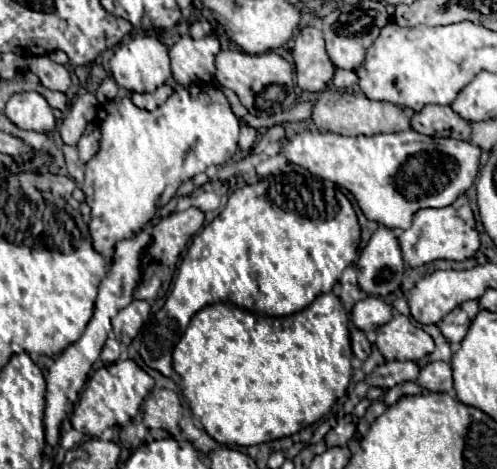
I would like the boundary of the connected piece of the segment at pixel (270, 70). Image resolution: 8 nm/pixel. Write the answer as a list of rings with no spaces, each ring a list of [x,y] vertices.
[[[222,50],[216,56],[216,78],[222,86],[234,90],[246,110],[260,118],[270,118],[290,110],[296,104],[296,84],[292,66],[274,52],[248,54],[242,50]]]

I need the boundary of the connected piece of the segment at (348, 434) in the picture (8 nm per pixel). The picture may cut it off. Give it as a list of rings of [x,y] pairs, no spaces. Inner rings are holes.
[[[343,418],[331,430],[336,434],[336,446],[343,446],[354,436],[356,425],[350,419]]]

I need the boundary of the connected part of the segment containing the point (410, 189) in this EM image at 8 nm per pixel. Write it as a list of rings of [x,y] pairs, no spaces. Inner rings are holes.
[[[304,130],[296,132],[290,138],[282,140],[280,150],[290,164],[298,164],[310,174],[330,180],[338,186],[344,186],[362,208],[368,220],[384,224],[388,228],[408,230],[412,226],[412,218],[422,208],[444,208],[450,206],[462,192],[466,192],[478,174],[480,148],[452,138],[429,138],[415,130],[407,130],[396,134],[376,134],[376,136],[342,136],[334,132],[318,132]]]

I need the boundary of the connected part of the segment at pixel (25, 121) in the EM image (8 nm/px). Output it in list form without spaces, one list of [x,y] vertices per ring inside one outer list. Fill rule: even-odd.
[[[38,92],[14,94],[8,100],[4,114],[22,130],[52,132],[52,128],[54,128],[52,108]]]

